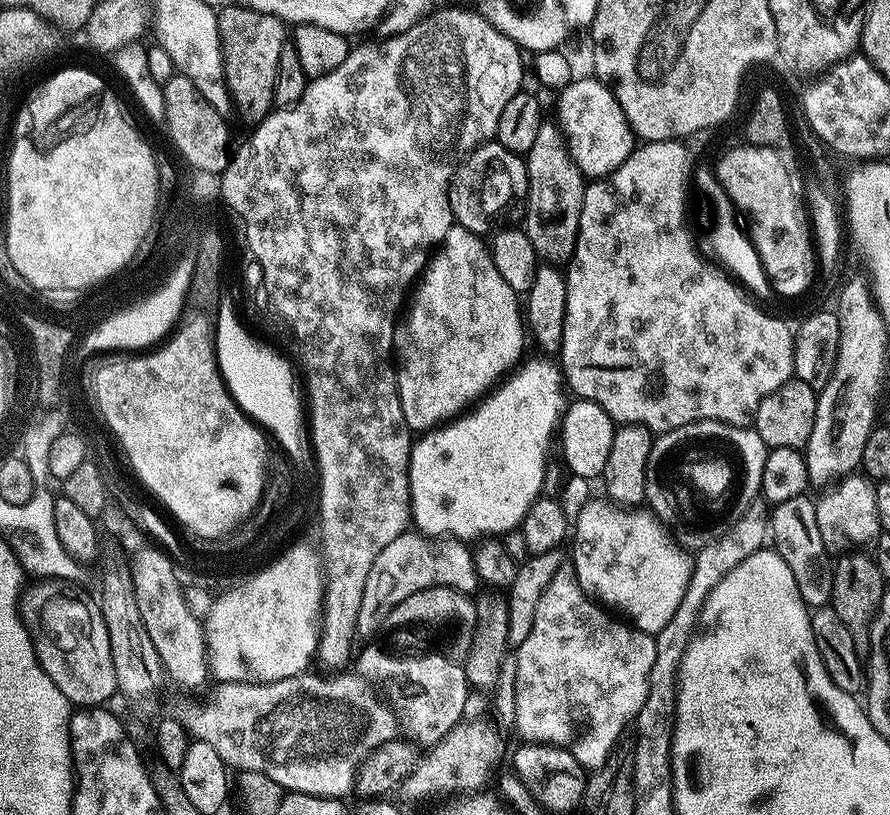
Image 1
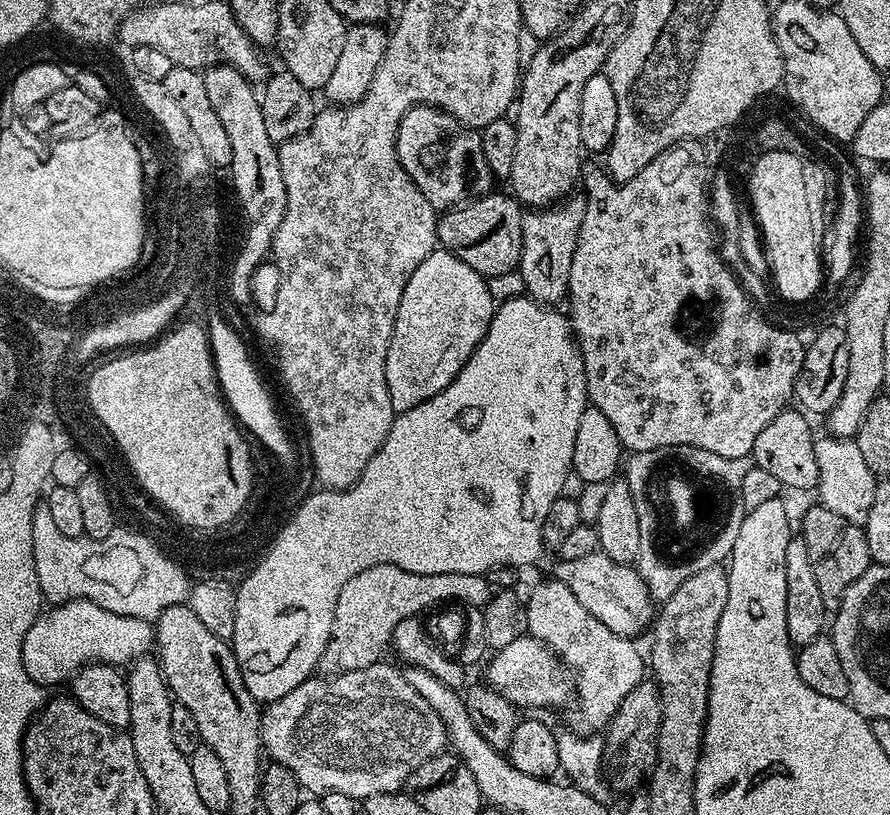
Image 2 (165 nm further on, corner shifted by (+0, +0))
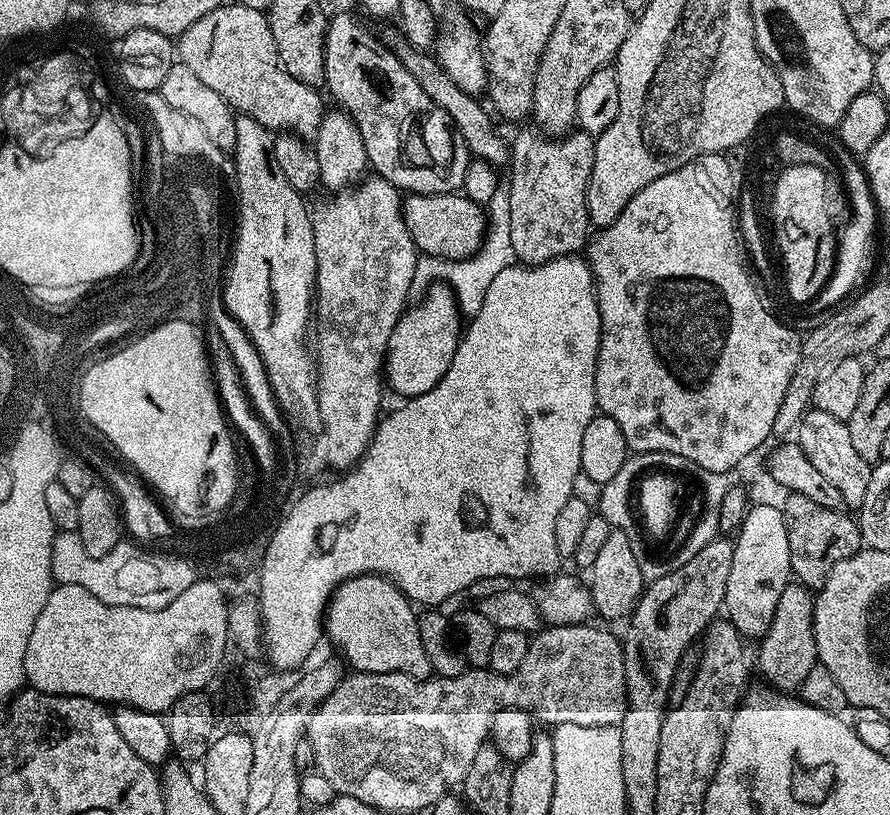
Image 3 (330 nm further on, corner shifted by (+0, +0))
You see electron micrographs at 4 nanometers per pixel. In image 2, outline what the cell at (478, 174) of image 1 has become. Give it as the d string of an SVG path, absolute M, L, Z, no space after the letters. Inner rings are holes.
M416 104L402 118L402 122L396 131L396 163L406 170L409 178L416 183L418 190L438 210L448 210L453 206L467 204L469 200L477 200L480 196L486 196L494 188L494 177L490 166L486 166L486 154L482 154L482 142L480 132L476 130L460 130L457 136L448 136L444 131L453 127L454 121L447 112L438 108L432 108L429 104Z

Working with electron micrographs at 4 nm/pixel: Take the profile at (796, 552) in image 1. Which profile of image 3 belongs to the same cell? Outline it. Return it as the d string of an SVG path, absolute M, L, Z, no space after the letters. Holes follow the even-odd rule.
M789 582L782 590L782 598L778 598L778 606L774 606L774 618L764 636L759 637L760 653L755 653L754 664L769 680L773 689L784 694L792 694L799 689L802 678L810 674L810 670L818 662L816 639L812 629L812 605L814 596L809 589L799 582Z

